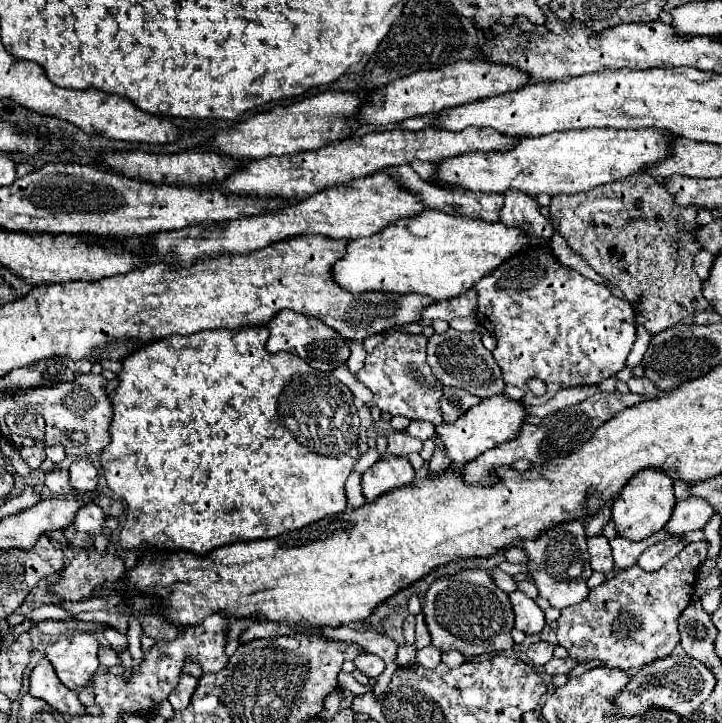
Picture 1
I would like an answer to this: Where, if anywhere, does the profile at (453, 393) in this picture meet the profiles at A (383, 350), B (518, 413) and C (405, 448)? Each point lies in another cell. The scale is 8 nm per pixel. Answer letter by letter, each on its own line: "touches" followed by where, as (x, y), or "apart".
A: touches (439, 404)
B: touches (462, 414)
C: apart

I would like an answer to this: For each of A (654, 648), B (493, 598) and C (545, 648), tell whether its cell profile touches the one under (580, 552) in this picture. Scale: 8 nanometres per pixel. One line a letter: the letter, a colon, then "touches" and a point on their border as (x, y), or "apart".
A: touches (578, 602)
B: apart
C: apart

